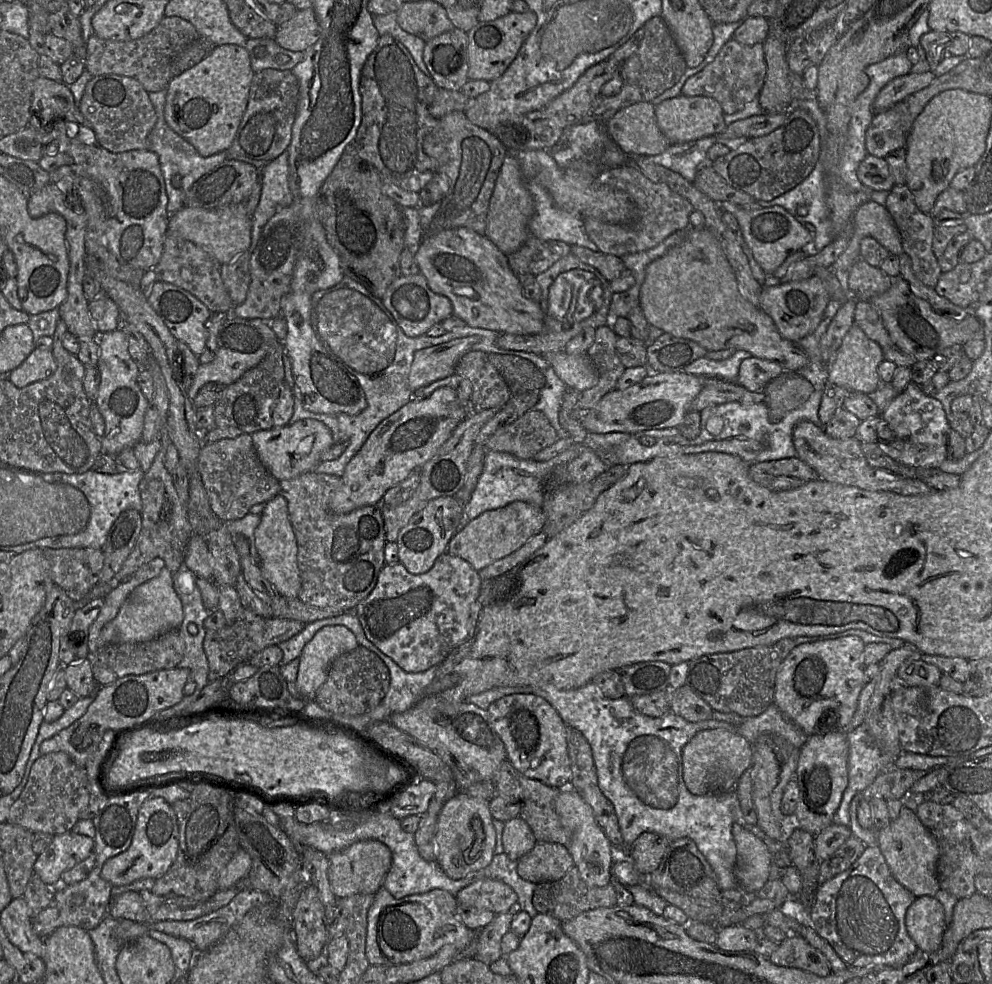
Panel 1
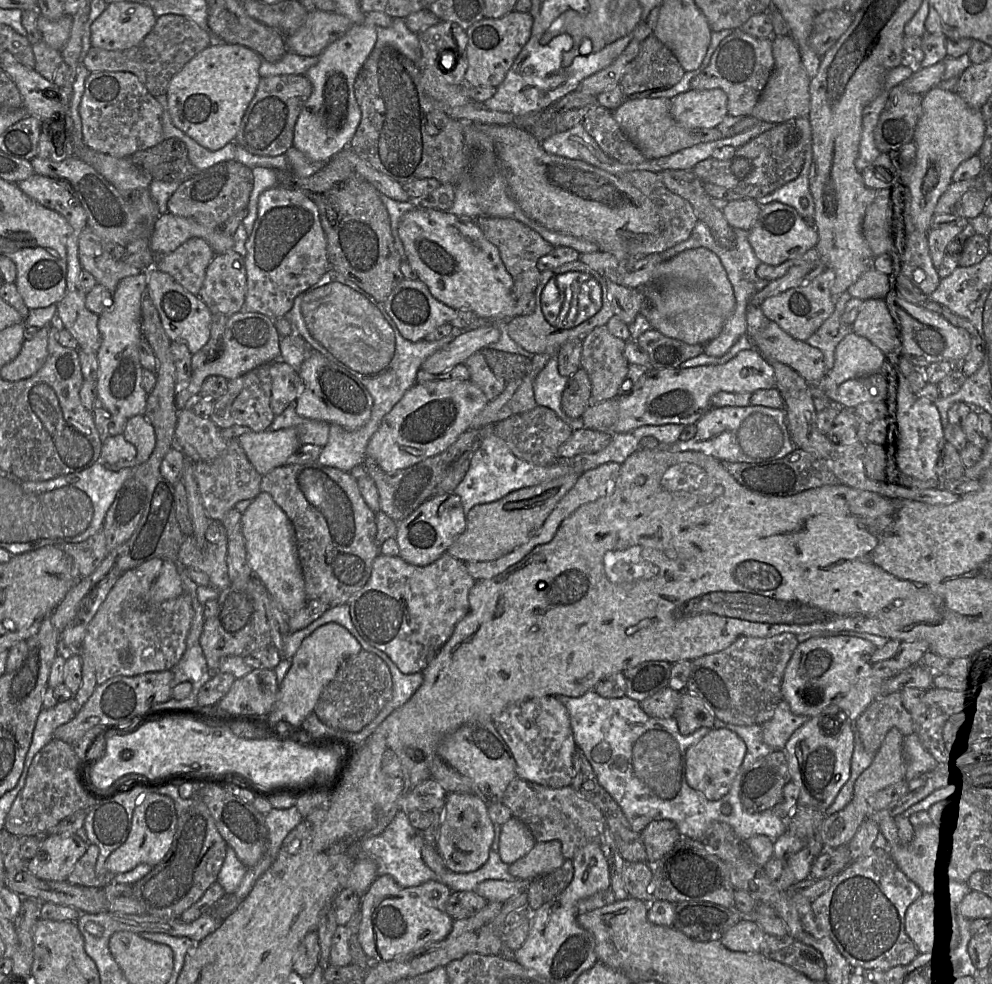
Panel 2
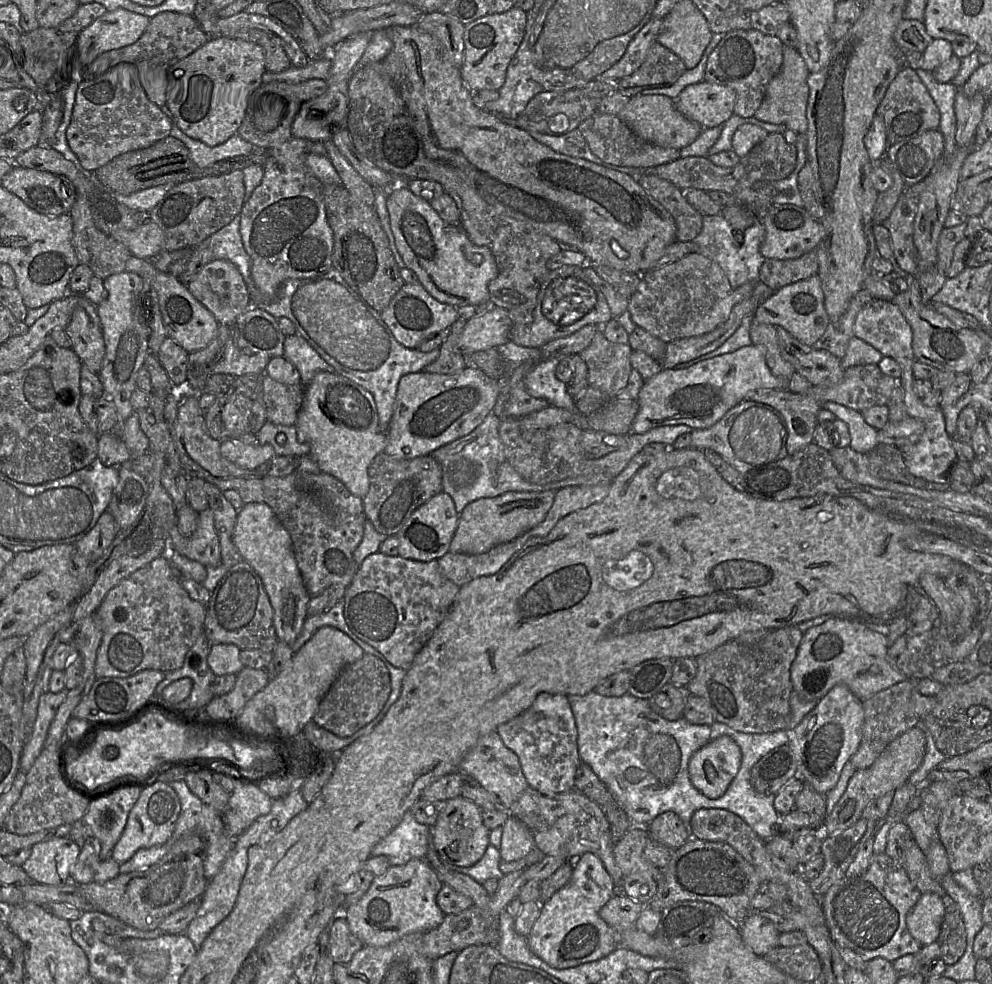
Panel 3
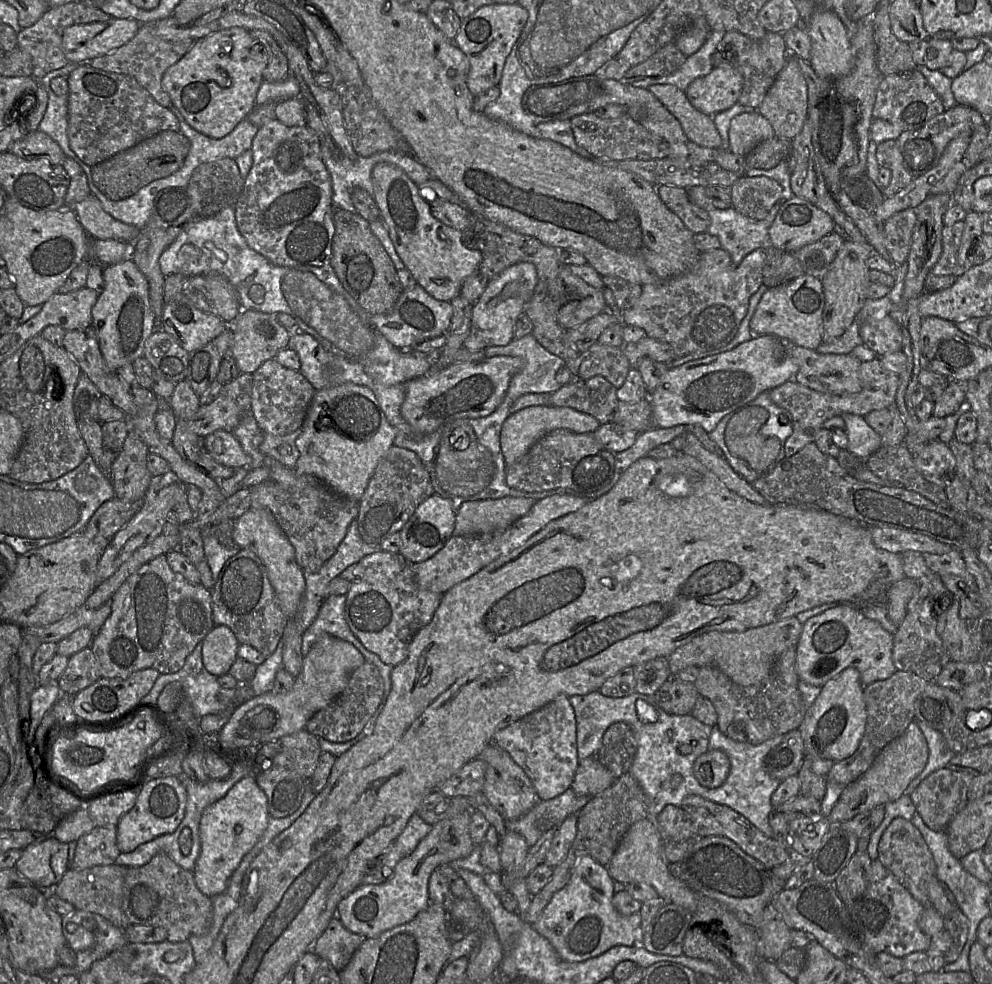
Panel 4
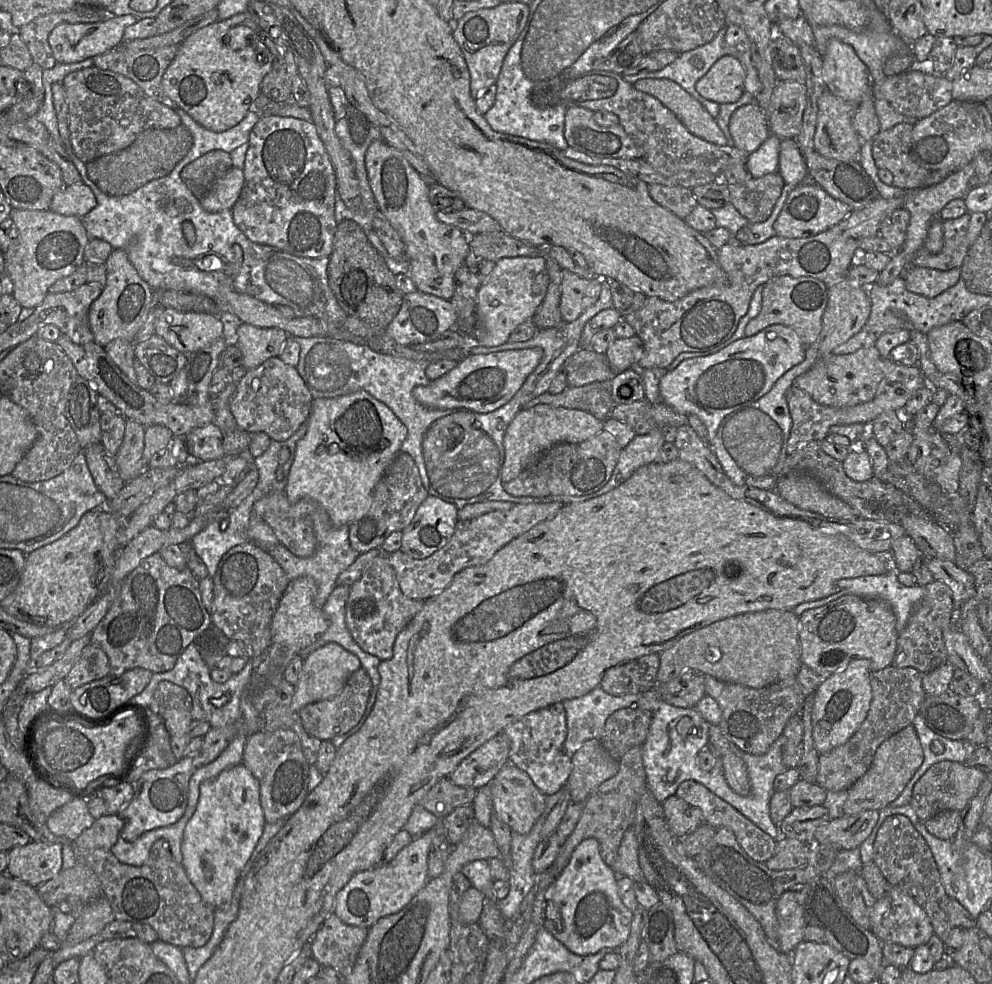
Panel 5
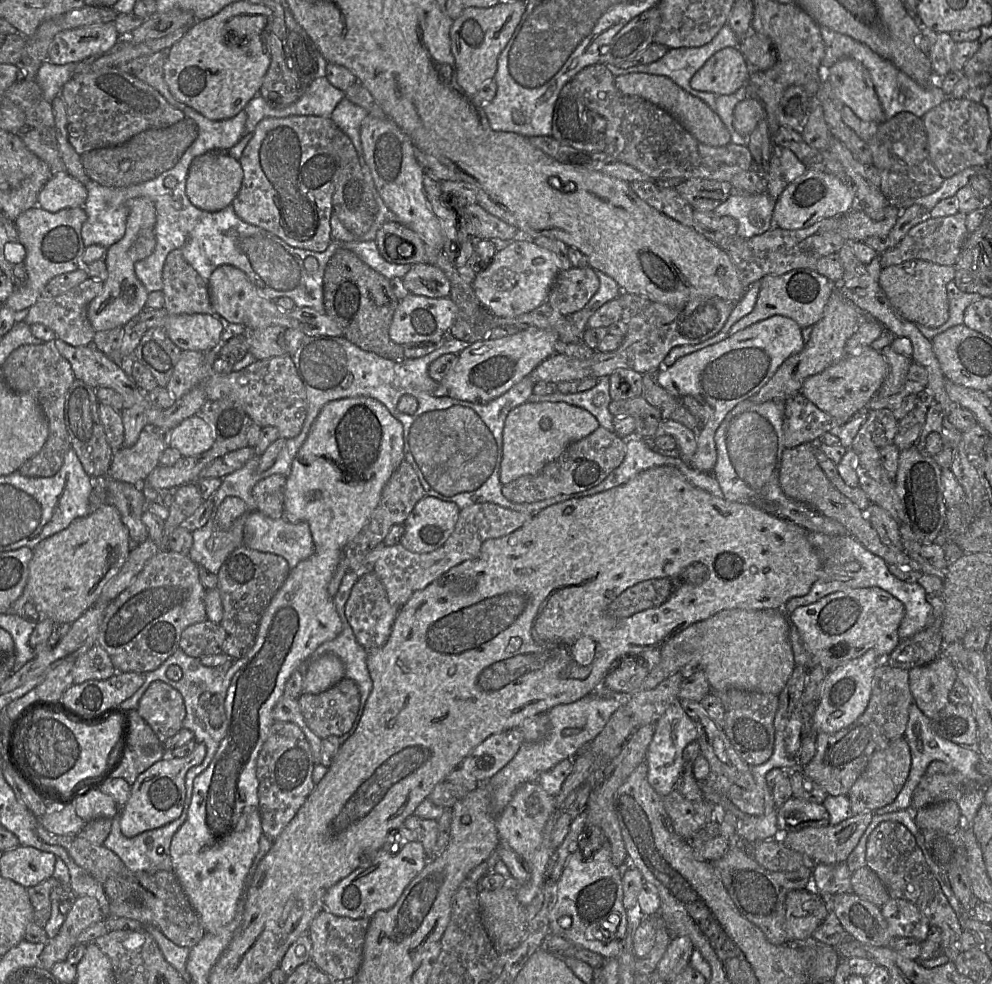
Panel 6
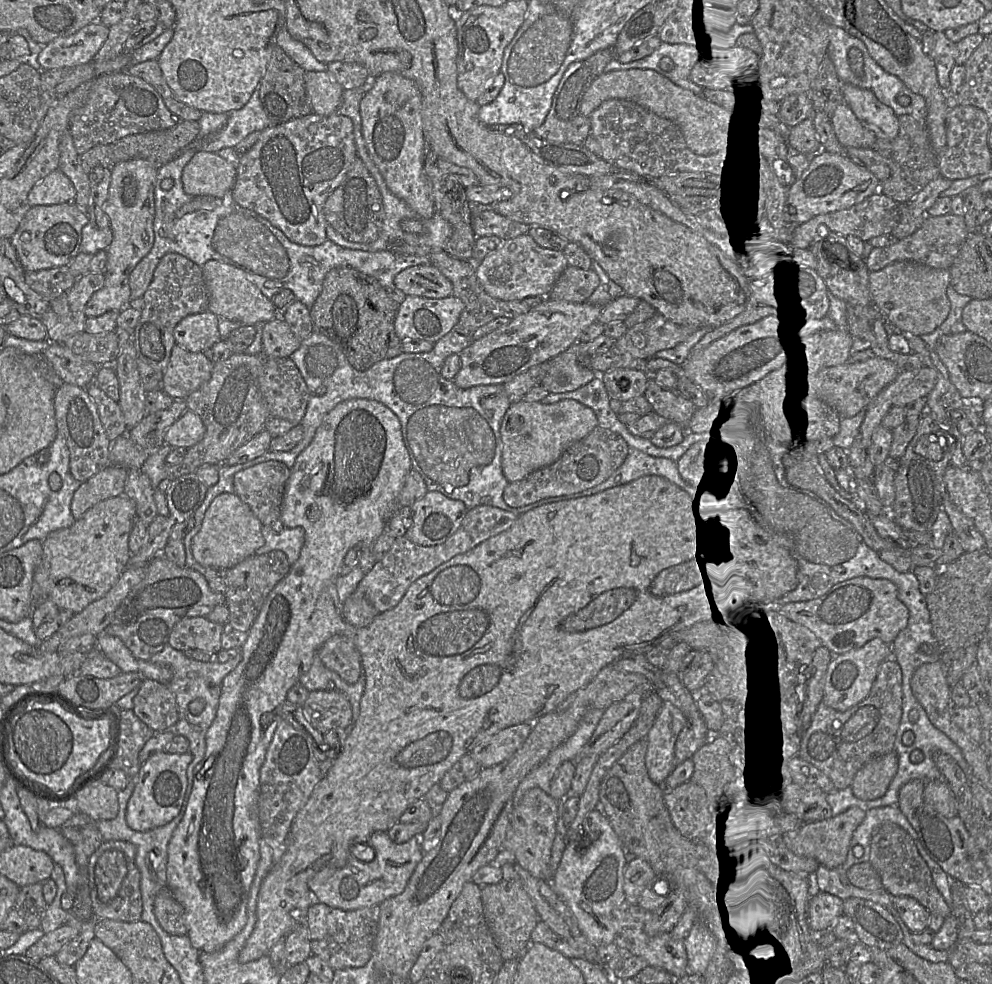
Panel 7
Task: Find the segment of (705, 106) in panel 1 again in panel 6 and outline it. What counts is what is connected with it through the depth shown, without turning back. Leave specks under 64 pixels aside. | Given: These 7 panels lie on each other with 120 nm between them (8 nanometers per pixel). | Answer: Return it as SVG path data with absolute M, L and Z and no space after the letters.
M727 47L711 56L691 79L693 89L717 96L735 93L745 86L751 70L739 47Z

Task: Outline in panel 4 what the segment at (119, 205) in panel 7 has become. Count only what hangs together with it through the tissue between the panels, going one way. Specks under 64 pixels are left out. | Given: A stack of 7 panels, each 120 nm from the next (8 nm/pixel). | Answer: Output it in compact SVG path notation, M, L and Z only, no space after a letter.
M133 260L103 266L102 274L104 289L92 308L91 325L107 367L116 372L143 357L145 342L156 329L156 318L151 307L148 281Z

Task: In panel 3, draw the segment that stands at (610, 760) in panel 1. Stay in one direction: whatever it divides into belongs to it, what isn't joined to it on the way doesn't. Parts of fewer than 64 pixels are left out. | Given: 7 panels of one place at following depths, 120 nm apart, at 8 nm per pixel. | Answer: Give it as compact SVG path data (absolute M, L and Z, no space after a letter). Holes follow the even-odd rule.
M595 691L586 695L566 695L575 718L578 733L578 752L582 762L586 763L597 777L605 784L618 805L626 812L632 825L645 826L658 815L675 812L689 827L693 813L702 808L725 809L742 818L763 840L769 840L778 833L780 814L775 810L775 795L765 796L757 793L751 784L751 770L754 764L769 751L788 743L789 730L794 729L811 712L818 702L805 701L793 691L790 696L791 719L788 730L771 733L744 733L734 730L726 724L715 721L712 725L695 725L685 718L669 721L655 713L649 699L642 699L625 694L620 697L606 697ZM720 736L730 736L741 749L741 765L737 775L730 783L723 796L710 799L698 791L691 783L688 764L691 756L709 741Z

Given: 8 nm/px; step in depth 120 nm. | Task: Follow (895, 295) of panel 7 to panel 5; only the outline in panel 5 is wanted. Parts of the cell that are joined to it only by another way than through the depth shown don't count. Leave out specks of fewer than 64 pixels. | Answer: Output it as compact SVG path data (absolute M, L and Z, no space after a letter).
M911 266L900 276L908 291L933 298L952 287L960 279L960 269L941 271L926 267Z

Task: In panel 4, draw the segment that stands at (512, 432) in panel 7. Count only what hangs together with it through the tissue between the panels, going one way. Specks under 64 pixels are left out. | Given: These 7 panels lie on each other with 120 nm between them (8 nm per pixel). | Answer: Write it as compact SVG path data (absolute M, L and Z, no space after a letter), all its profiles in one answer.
M530 406L510 414L504 422L500 434L500 446L506 467L518 461L540 438L555 429L565 429L574 433L585 434L593 433L600 425L593 416L569 407Z

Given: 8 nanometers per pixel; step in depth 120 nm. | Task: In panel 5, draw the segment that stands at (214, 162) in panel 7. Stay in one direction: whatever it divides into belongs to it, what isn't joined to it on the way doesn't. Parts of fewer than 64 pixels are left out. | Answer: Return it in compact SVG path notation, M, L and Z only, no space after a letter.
M231 167L220 176L208 192L200 198L201 206L211 213L232 209L244 184L244 171Z

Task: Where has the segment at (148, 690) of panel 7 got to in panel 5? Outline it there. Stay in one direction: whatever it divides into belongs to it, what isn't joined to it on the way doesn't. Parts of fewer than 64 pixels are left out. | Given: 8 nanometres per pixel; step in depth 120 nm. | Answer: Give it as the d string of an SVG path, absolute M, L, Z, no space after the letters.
M161 681L148 709L162 717L170 735L172 752L177 761L183 759L184 751L192 739L192 698L189 692L172 682Z

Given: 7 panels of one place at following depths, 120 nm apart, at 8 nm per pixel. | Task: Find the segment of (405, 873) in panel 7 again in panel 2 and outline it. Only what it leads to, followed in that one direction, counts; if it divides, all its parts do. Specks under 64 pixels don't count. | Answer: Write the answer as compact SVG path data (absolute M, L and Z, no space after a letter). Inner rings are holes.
M448 793L444 802L436 849L448 870L473 872L488 860L494 838L494 824L488 815L488 804L474 794ZM390 875L378 876L362 897L358 937L372 963L392 960L429 943L445 939L454 919L446 912L452 890L438 881L402 887Z

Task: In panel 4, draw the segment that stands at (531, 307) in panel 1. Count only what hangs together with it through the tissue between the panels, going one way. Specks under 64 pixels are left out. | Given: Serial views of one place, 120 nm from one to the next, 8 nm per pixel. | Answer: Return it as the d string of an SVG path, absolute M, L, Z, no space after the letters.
M380 162L373 167L371 177L374 200L405 268L432 297L451 302L460 294L465 279L479 270L481 252L463 244L462 231L433 216L432 206L420 196L418 185L400 167Z

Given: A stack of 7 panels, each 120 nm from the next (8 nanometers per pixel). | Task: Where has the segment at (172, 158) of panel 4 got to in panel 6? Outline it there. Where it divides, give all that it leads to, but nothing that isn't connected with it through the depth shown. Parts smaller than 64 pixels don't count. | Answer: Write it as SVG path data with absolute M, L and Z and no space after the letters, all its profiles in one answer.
M185 116L169 127L142 131L122 145L94 149L83 153L80 157L90 179L107 187L127 187L154 179L173 168L197 135L196 122Z

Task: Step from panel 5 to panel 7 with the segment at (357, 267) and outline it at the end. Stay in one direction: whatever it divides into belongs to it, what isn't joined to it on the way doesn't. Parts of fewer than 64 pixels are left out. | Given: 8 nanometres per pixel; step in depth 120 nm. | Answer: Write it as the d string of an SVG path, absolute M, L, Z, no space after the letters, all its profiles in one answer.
M354 268L331 269L325 276L322 291L310 308L314 330L335 342L357 371L402 354L402 341L395 333L397 304L374 277Z

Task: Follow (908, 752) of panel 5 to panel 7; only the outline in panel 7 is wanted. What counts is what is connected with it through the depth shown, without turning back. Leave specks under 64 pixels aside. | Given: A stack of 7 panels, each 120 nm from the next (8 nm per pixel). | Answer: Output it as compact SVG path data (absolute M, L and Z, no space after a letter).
M891 751L866 763L855 775L851 790L863 801L881 798L888 791L899 766L898 755Z

